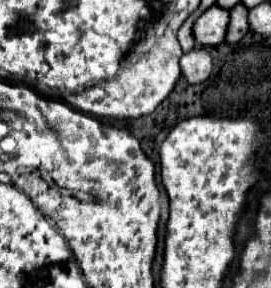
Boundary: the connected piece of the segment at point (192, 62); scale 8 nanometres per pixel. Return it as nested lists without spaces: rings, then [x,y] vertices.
[[[195,47],[193,51],[185,53],[181,57],[179,65],[181,65],[181,73],[183,73],[185,81],[191,83],[191,85],[203,83],[213,69],[211,55],[207,53],[207,49],[201,49],[201,47]]]

